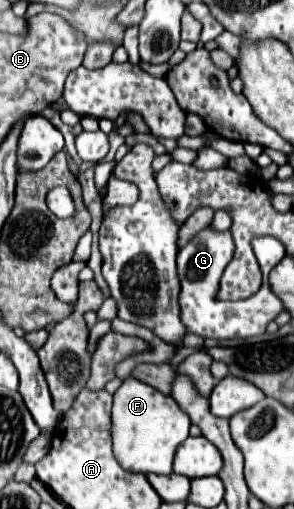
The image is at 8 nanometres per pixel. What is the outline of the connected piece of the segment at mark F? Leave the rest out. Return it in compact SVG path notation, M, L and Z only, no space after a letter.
M128 378L114 392L112 406L112 440L114 456L130 472L172 474L172 460L176 446L188 438L190 418L176 406L172 396L166 396L152 386Z

